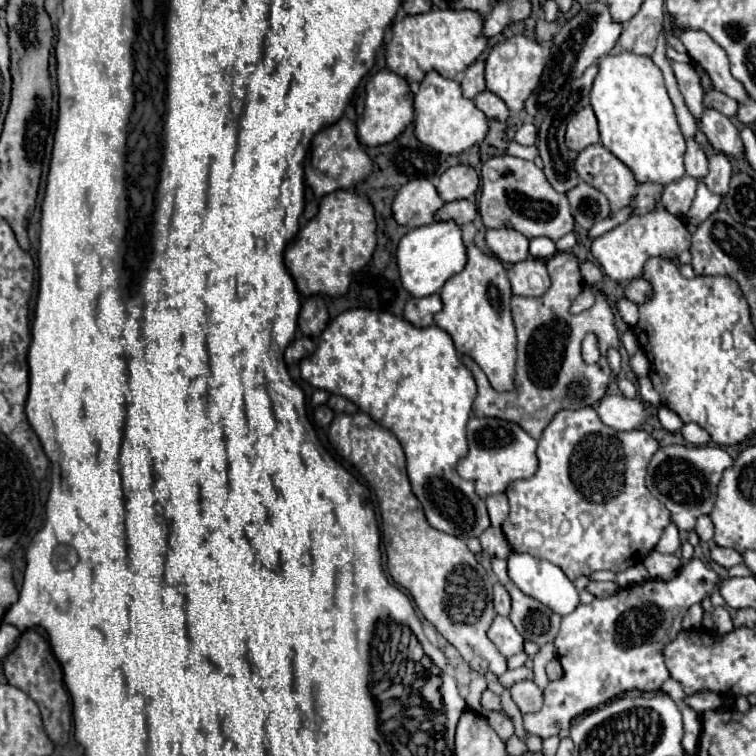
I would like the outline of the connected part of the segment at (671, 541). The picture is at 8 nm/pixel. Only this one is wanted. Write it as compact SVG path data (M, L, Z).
M671 522L671 524L667 526L667 530L663 530L661 540L657 542L655 550L657 550L657 552L663 552L663 554L673 554L673 552L679 550L679 548L681 548L679 530L677 530L677 526Z

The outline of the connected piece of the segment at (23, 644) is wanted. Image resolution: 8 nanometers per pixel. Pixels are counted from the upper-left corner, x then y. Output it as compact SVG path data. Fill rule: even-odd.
M25 630L17 646L3 658L3 672L11 686L27 692L35 700L43 716L43 728L51 738L51 742L55 746L67 744L69 732L71 732L71 704L63 684L63 674L61 674L63 670L57 664L57 658L53 656L53 652L49 650L47 640L35 630Z

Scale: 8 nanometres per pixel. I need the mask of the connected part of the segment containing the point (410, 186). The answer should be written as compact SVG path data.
M427 178L409 180L393 200L393 216L399 224L415 228L435 220L435 212L443 206L435 186Z

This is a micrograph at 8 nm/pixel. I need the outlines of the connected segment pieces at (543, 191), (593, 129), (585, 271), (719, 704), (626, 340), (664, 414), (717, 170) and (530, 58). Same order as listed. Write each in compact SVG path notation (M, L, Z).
M509 154L489 158L481 168L481 200L479 214L487 228L513 228L527 238L547 236L559 240L575 226L565 194L559 194L545 178L535 162Z
M585 106L579 110L567 124L567 148L581 152L583 148L597 144L599 142L599 128L597 128L597 118L591 106Z
M583 260L579 268L581 268L581 276L583 276L585 284L595 286L595 284L599 284L599 282L603 280L603 272L601 272L601 268L599 268L597 264L593 264L591 260Z
M699 692L699 694L693 694L693 696L685 696L683 702L689 708L693 708L695 712L723 708L723 698L719 694L715 694L715 692Z
M625 328L625 332L623 332L623 336L621 336L621 340L623 340L623 346L625 346L625 350L627 350L627 354L629 354L629 358L639 350L639 342L637 342L637 338L635 338L635 332L633 332L633 328Z
M661 406L659 408L659 420L661 420L661 426L665 430L669 430L669 432L679 432L681 426L683 426L681 418L673 410L669 410L667 406Z
M715 152L713 156L709 156L709 174L701 182L707 184L711 192L723 196L729 188L729 178L731 178L731 160L727 158L727 154Z
M525 36L507 38L507 40L495 44L493 50L491 50L491 54L485 60L485 82L487 82L487 90L493 92L493 94L497 94L507 104L509 110L521 112L527 96L539 84L543 68L545 68L543 48L535 40L525 38Z

